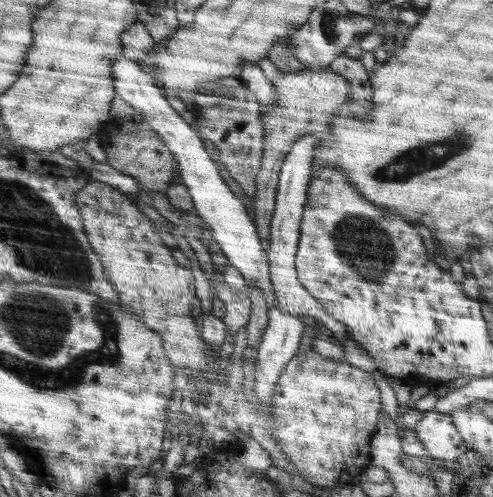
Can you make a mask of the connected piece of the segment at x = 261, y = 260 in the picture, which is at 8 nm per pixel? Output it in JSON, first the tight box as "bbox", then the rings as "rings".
{"bbox":[114,56,277,308],"rings":[[[118,56],[114,60],[114,76],[116,76],[118,94],[140,111],[147,127],[157,130],[170,150],[174,152],[182,170],[183,180],[186,186],[190,187],[195,200],[196,210],[211,226],[214,238],[223,246],[231,264],[241,271],[246,285],[256,286],[262,291],[268,308],[274,308],[277,305],[277,298],[270,283],[267,253],[261,247],[256,225],[248,216],[239,194],[232,192],[218,164],[212,160],[204,138],[172,108],[164,92],[158,88],[154,76],[142,70],[138,61],[126,56]]]}

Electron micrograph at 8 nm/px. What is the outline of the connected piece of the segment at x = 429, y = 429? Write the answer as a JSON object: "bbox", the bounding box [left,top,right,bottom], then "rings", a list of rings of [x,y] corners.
{"bbox":[414,411,469,463],"rings":[[[425,411],[414,428],[418,440],[432,458],[445,459],[451,463],[459,456],[464,456],[469,449],[461,432],[454,428],[450,413]]]}

